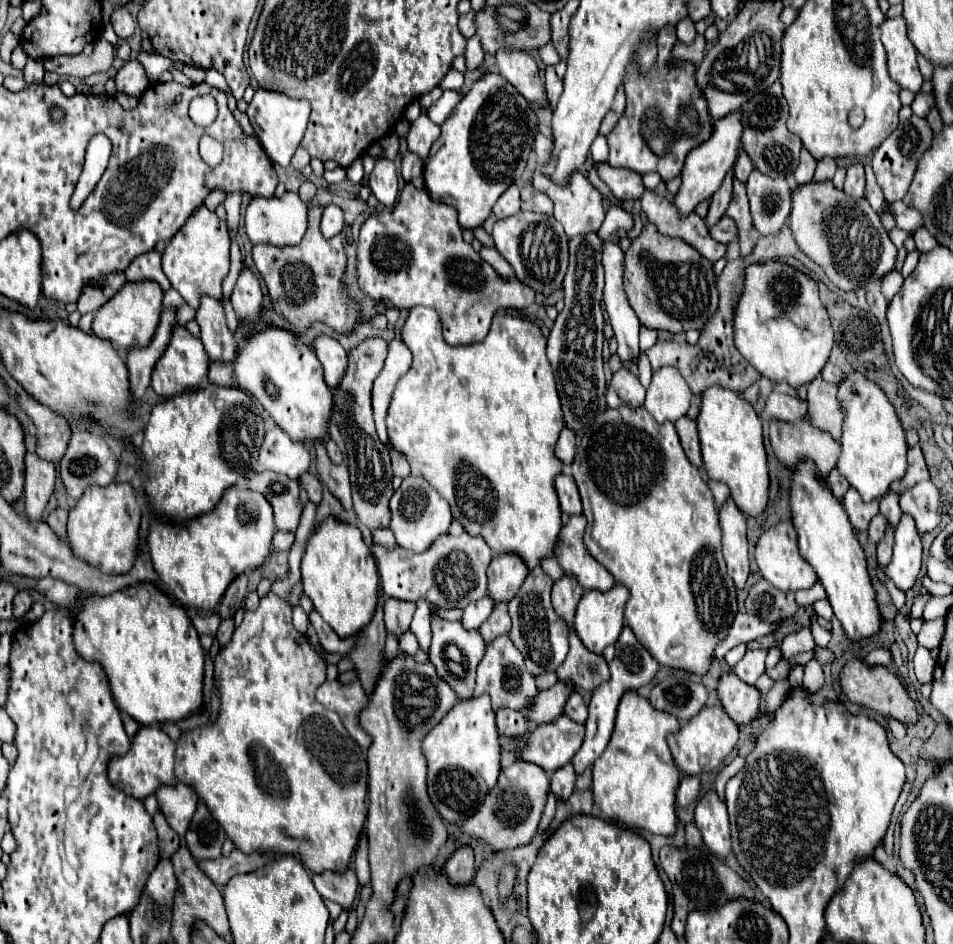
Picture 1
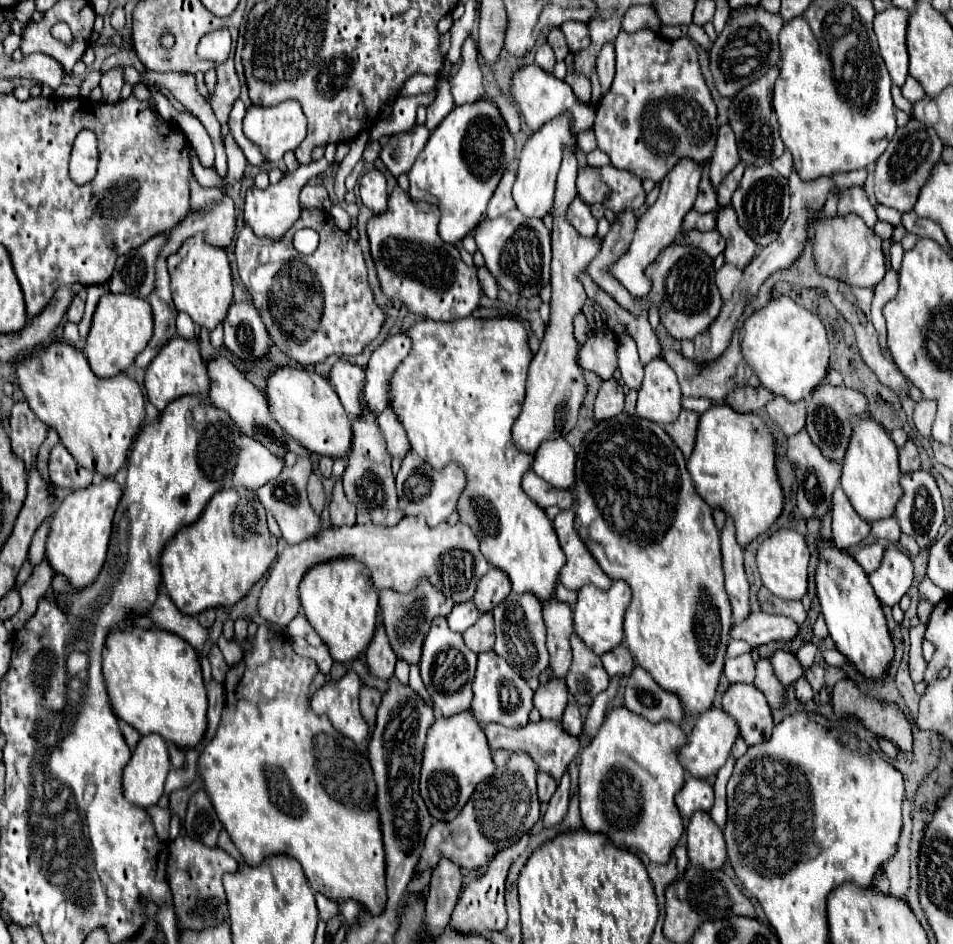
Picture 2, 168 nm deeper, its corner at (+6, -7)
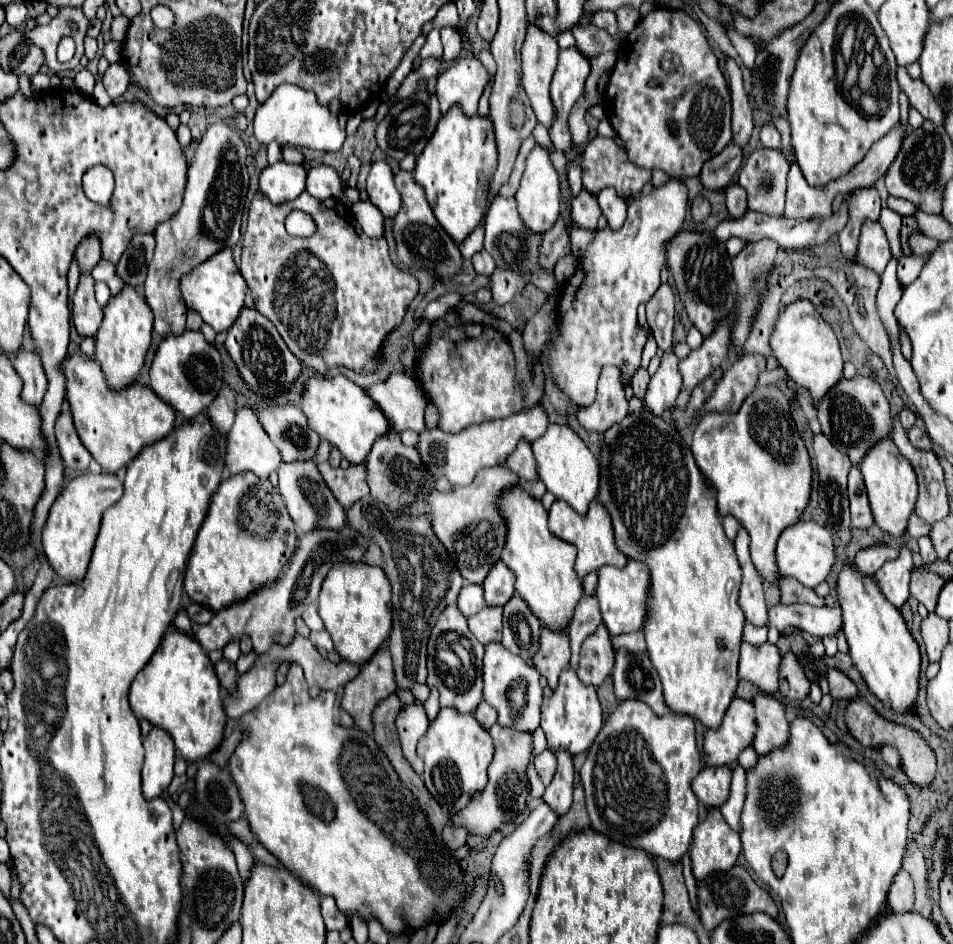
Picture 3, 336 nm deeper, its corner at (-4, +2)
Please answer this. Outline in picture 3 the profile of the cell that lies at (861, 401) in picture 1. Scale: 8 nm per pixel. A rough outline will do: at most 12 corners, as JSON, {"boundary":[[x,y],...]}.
{"boundary":[[885,436],[859,464],[875,524],[901,536],[917,478]]}

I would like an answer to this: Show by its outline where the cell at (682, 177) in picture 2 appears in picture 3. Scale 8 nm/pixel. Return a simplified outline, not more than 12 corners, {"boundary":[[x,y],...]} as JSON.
{"boundary":[[667,180],[597,230],[563,290],[555,382],[591,406],[647,340],[665,242],[689,190]]}

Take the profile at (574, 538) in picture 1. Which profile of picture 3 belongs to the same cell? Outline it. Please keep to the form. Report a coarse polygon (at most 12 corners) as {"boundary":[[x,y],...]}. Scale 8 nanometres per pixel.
{"boundary":[[557,500],[549,530],[579,550],[583,578],[601,566],[623,568],[607,510],[591,502],[577,514]]}

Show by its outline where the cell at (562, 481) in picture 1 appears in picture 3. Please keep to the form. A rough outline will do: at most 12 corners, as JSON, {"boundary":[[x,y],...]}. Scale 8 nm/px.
{"boundary":[[519,442],[507,468],[521,482],[539,480],[531,444]]}

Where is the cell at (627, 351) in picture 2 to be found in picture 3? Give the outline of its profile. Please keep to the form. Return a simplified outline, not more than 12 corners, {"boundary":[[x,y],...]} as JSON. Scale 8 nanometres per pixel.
{"boundary":[[637,368],[631,384],[637,398],[645,396],[649,372],[645,368]]}

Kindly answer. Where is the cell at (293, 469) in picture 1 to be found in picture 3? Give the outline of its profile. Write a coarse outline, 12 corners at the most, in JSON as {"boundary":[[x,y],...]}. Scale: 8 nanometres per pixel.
{"boundary":[[237,408],[227,434],[231,474],[269,478],[279,450],[255,414]]}

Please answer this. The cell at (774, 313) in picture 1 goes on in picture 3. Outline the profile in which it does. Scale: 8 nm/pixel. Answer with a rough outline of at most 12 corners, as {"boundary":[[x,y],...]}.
{"boundary":[[809,300],[781,310],[779,368],[815,400],[843,376],[833,328]]}

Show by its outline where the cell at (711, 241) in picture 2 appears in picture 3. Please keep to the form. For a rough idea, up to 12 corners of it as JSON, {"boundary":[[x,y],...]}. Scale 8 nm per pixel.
{"boundary":[[847,202],[825,224],[783,216],[723,220],[715,238],[771,238],[779,248],[825,244],[847,222]]}

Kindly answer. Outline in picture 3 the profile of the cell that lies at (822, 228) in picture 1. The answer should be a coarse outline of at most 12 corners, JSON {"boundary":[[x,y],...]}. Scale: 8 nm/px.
{"boundary":[[879,222],[861,226],[855,260],[883,274],[889,258],[885,230]]}

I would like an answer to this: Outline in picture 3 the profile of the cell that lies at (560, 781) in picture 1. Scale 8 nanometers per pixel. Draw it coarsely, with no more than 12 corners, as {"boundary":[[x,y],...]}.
{"boundary":[[543,750],[535,756],[535,770],[549,786],[557,770],[555,754]]}

